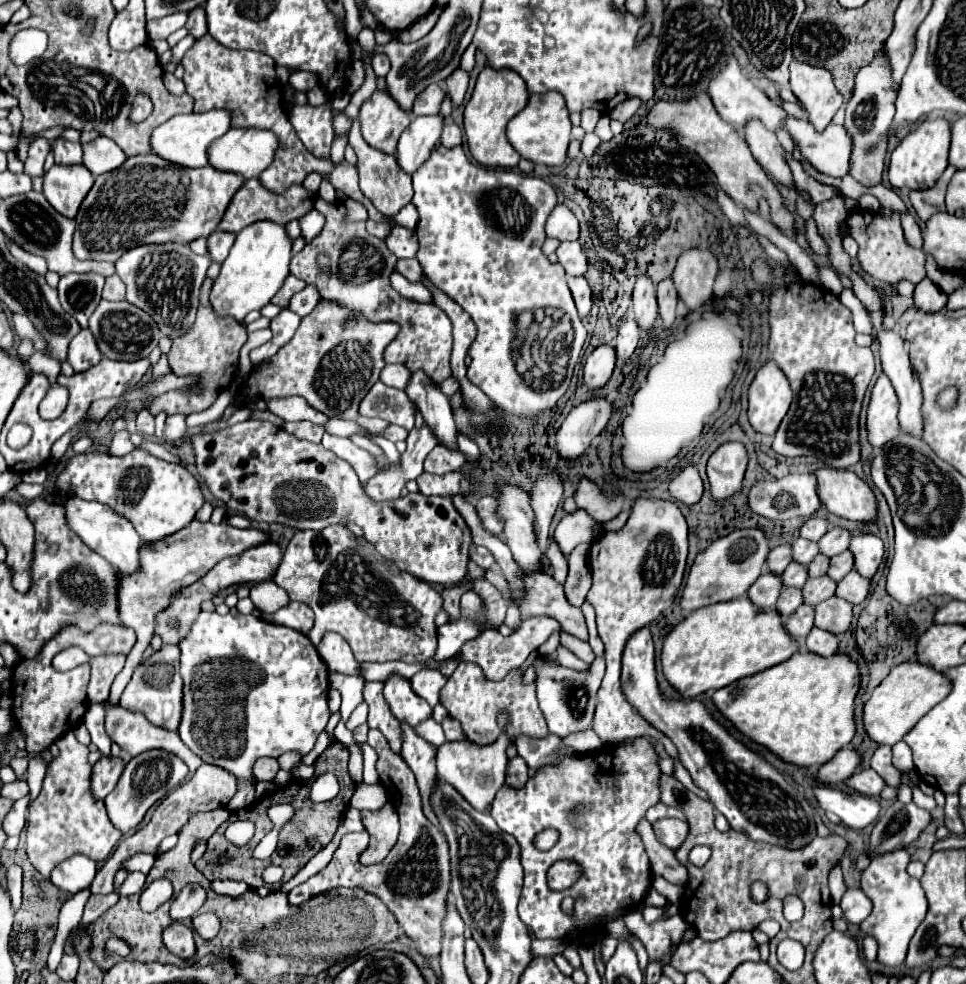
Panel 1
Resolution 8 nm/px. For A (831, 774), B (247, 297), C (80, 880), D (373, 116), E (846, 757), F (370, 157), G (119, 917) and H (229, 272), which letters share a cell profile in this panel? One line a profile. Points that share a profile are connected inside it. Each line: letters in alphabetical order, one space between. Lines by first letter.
A E
B H
C
D
F
G

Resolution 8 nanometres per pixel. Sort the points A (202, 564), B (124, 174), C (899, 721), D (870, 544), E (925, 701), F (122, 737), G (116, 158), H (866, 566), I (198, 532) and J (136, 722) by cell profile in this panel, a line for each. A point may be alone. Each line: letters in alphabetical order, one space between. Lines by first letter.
A I
B
C E
D H
F J
G

